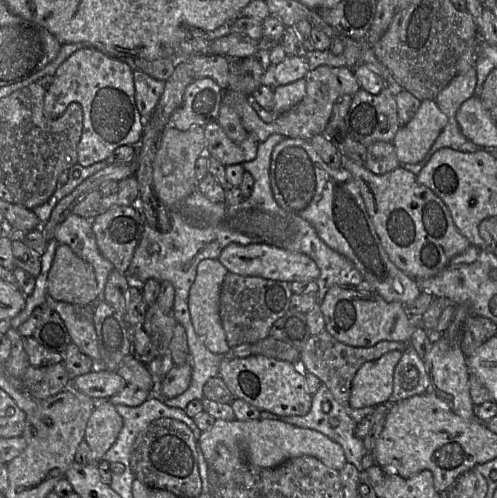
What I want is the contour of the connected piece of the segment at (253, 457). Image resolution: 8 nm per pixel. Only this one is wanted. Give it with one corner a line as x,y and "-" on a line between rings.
260,418
247,421
216,419
210,429
202,431
198,442
209,468
216,458
218,444
241,445
249,462
263,468
276,467
290,458
299,456
313,456
338,471
346,464
342,447
326,435
275,419

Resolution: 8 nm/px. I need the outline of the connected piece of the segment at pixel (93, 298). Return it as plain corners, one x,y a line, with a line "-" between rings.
59,244
56,248
55,256
54,256
54,259
52,262
52,266
48,272
47,293
56,301
61,301
61,302
69,303
72,305
76,305
76,306
94,305
97,301
103,301
103,300
98,300
97,282
96,282
96,277
95,277
93,267
89,263
87,263
83,259
81,259
78,255
76,255
73,252
73,250
66,244

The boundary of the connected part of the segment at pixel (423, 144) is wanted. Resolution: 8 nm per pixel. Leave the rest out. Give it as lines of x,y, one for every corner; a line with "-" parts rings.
434,100
421,101
415,116
399,128
392,144
401,164
422,161
448,123

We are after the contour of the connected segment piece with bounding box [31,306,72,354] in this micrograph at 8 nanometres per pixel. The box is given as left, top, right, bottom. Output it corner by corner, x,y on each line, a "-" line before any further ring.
46,306
43,307
39,324
31,337
46,349
63,354
72,343
67,327
60,315

